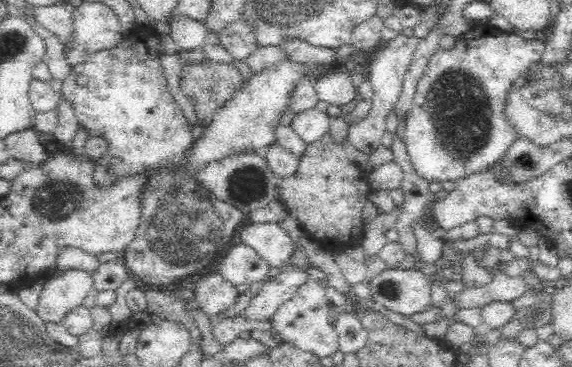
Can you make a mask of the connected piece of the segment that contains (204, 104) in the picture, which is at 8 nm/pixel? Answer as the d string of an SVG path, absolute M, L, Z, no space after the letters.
M208 59L200 64L183 67L181 88L196 111L198 123L209 126L218 108L221 108L245 79L229 64L217 64Z

